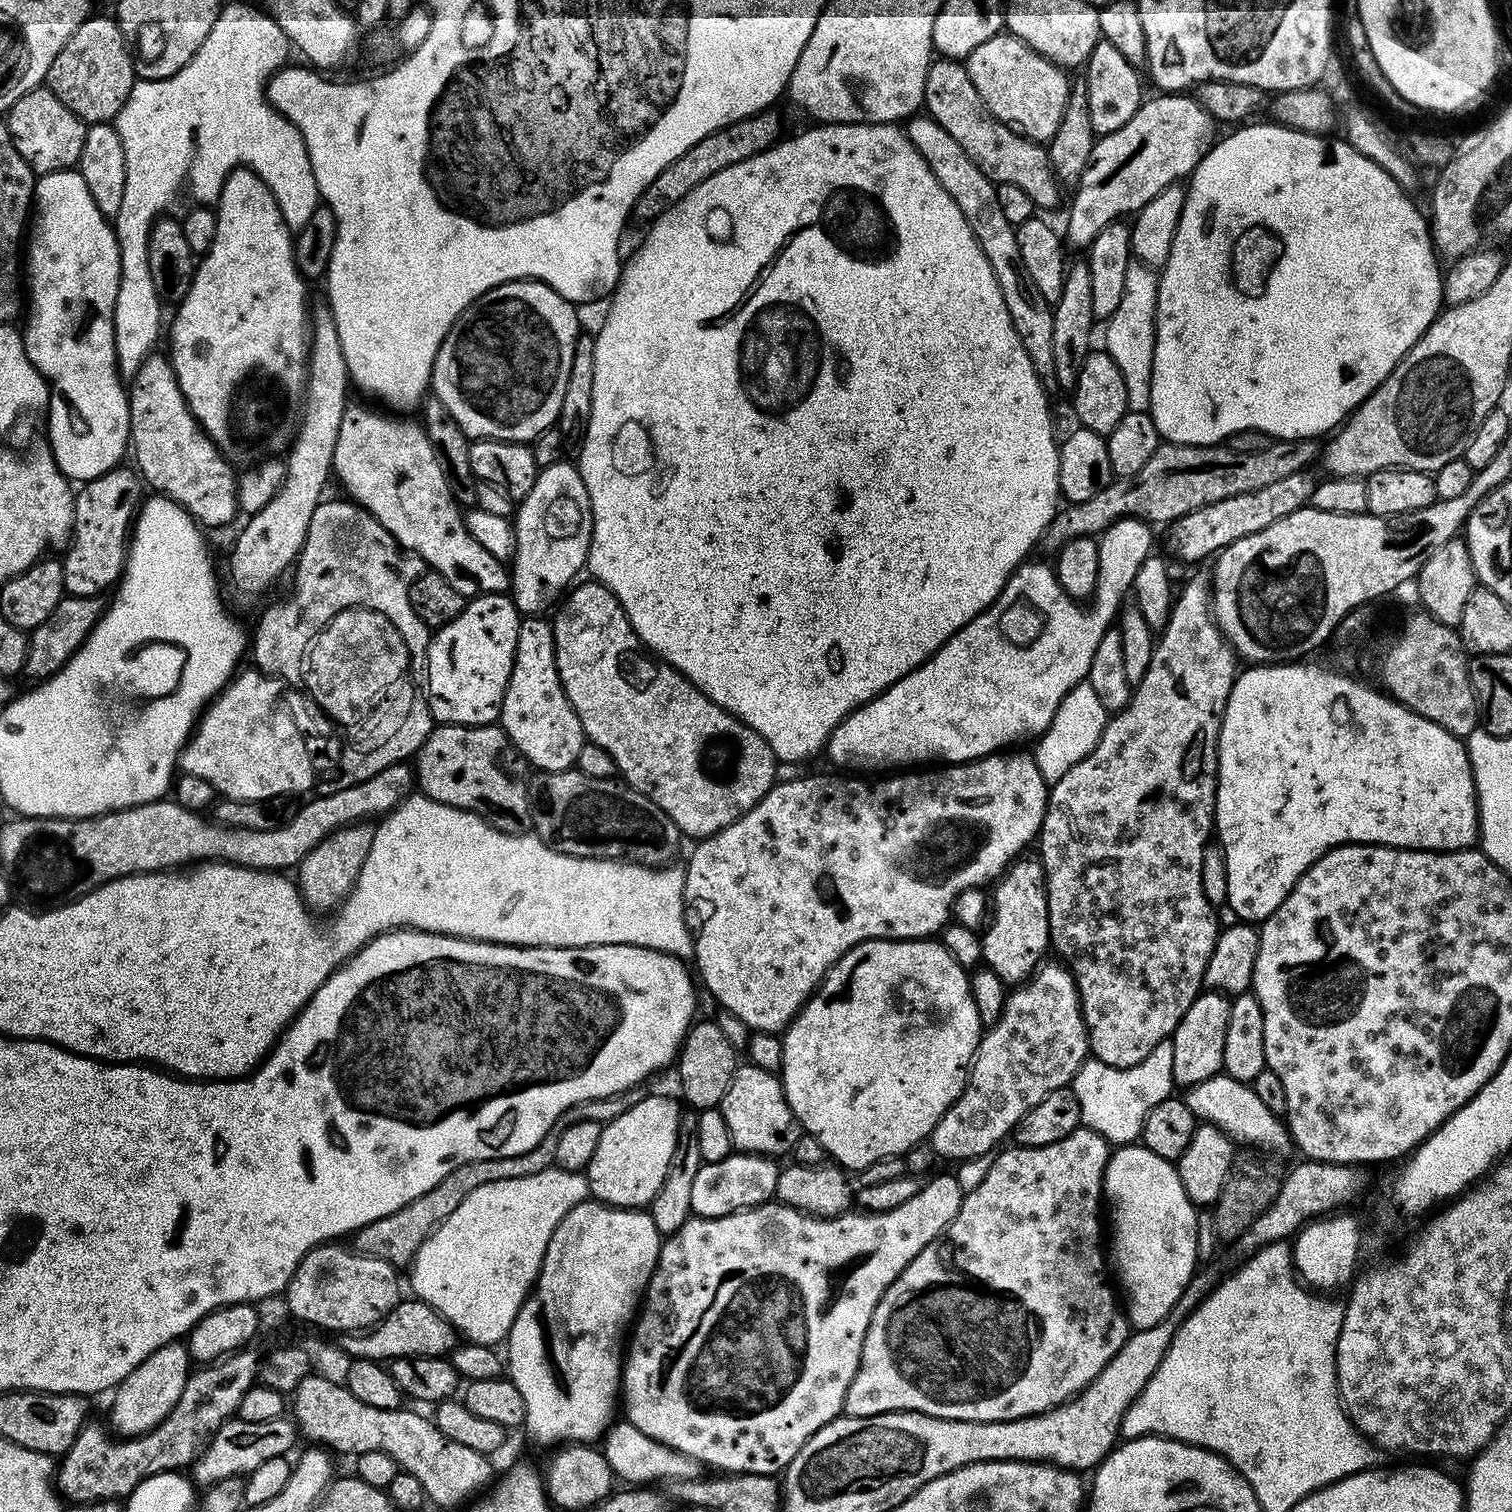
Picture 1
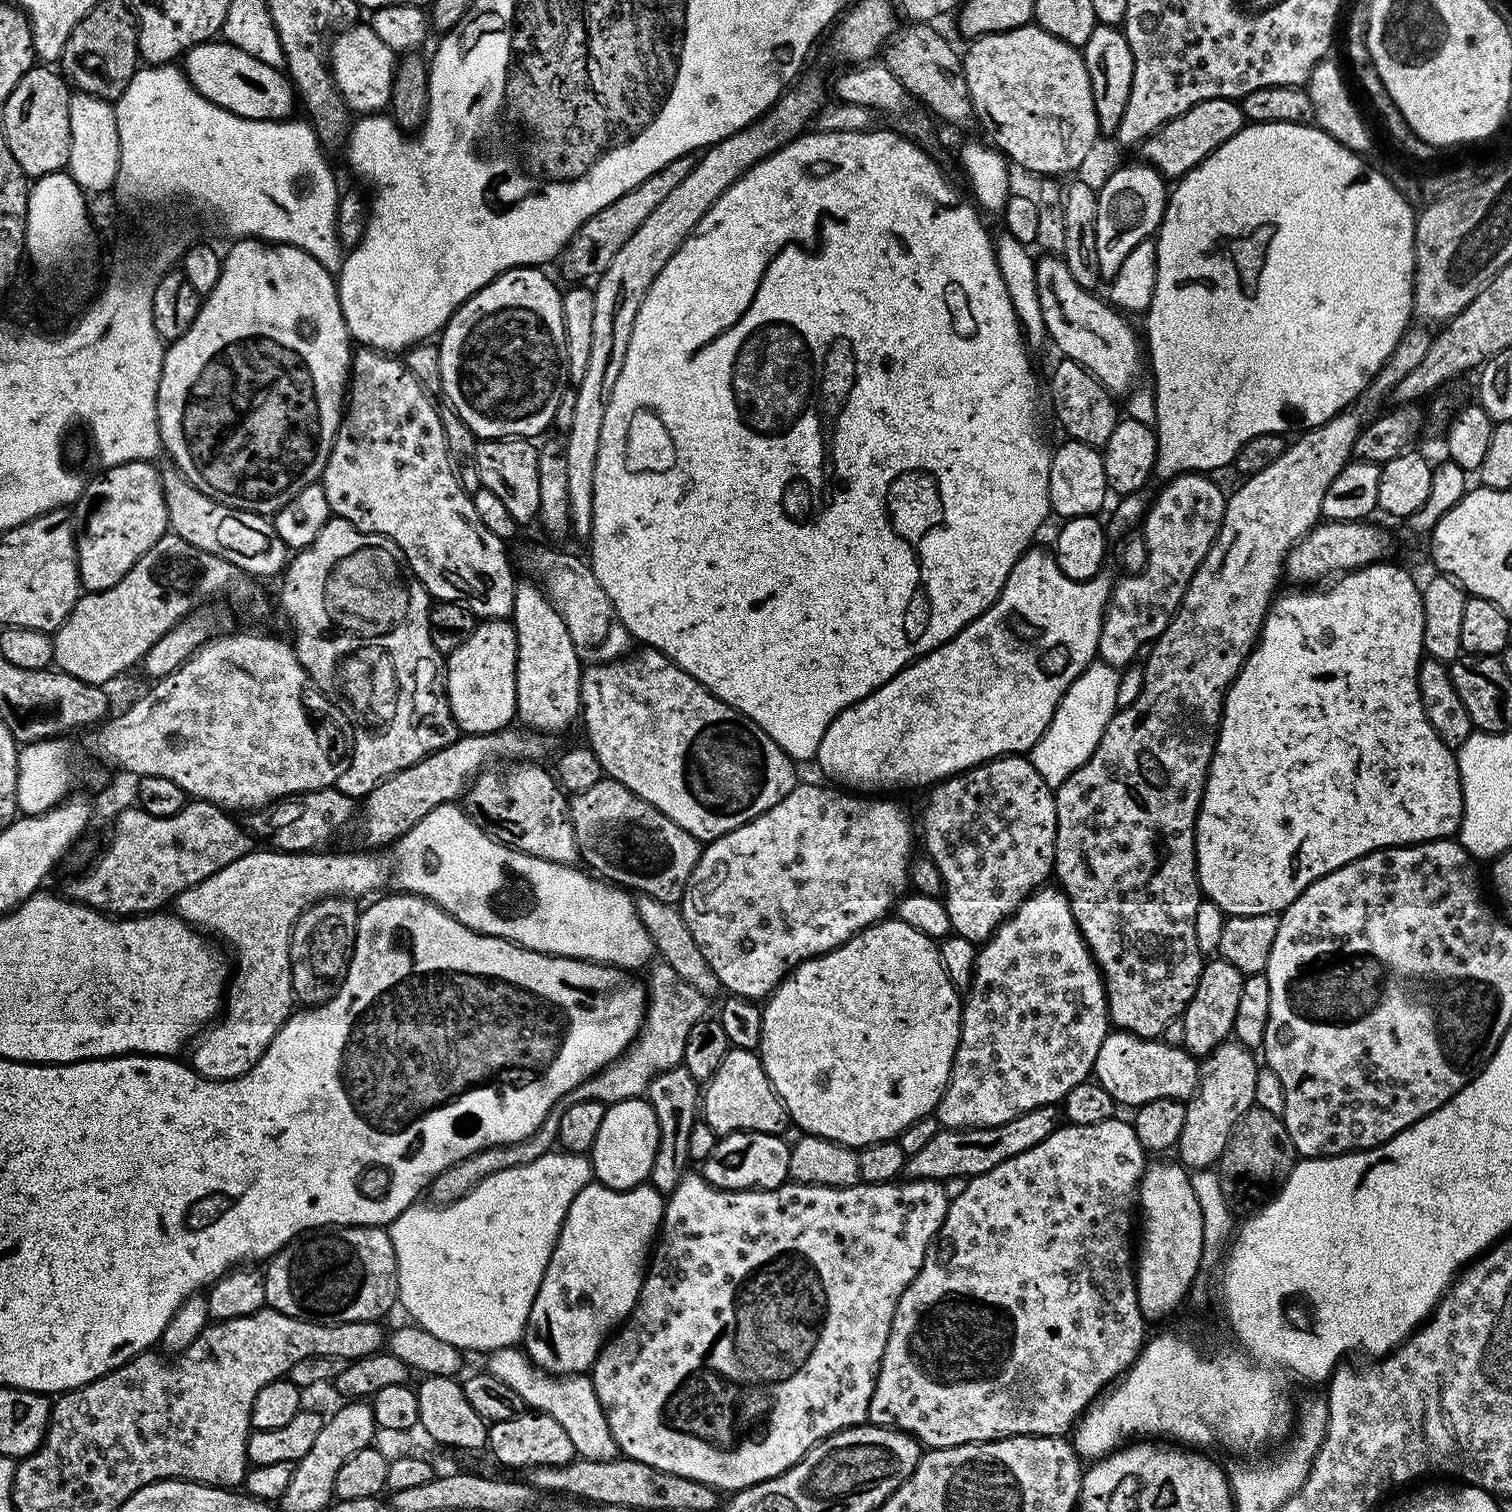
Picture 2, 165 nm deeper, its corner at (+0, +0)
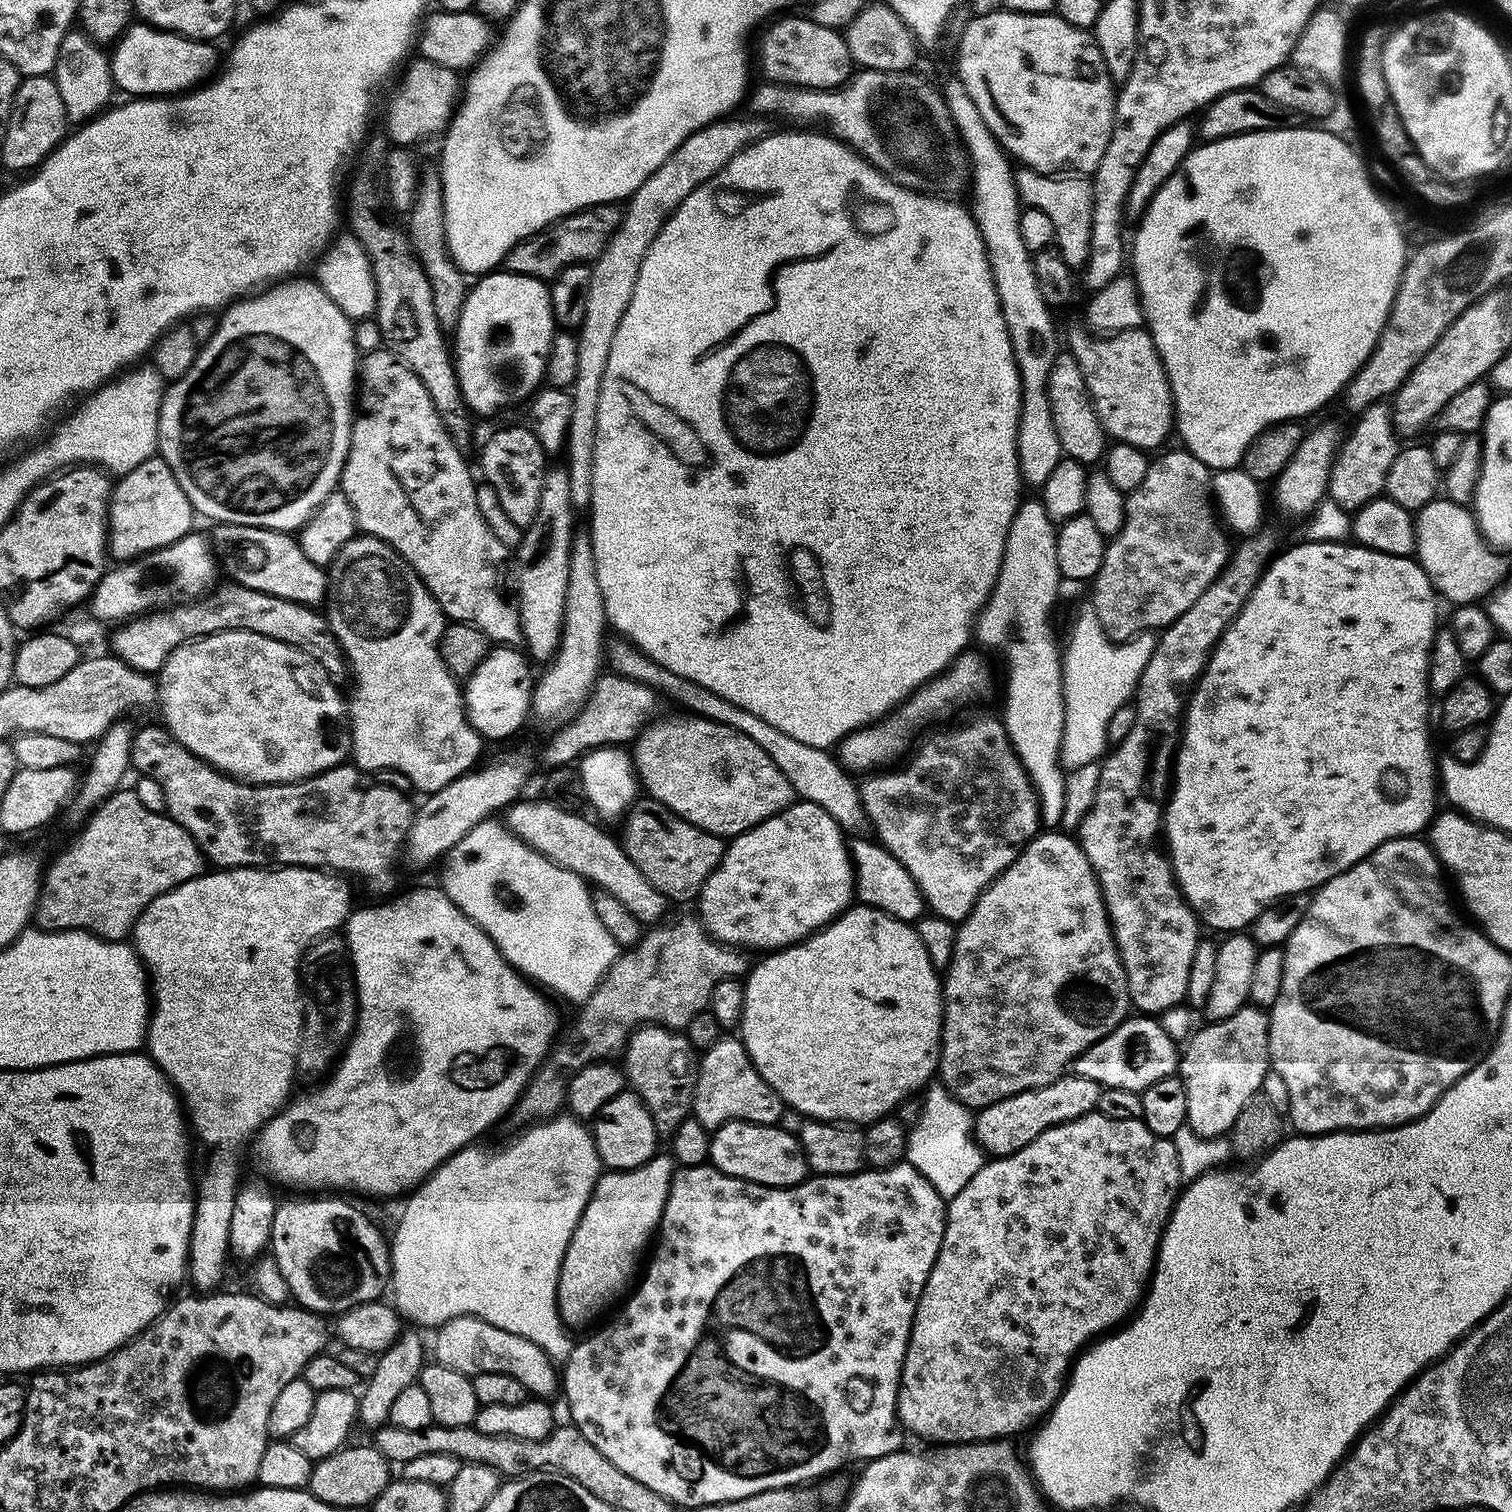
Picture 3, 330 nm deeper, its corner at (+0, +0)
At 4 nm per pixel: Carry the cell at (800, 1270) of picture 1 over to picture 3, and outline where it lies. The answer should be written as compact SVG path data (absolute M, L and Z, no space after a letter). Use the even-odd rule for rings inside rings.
M901 1162L889 1168L861 1170L854 1176L818 1176L812 1174L805 1178L801 1184L796 1184L792 1188L771 1188L765 1184L739 1180L733 1176L724 1175L724 1173L708 1164L699 1164L693 1168L677 1167L672 1173L666 1206L662 1210L660 1226L654 1236L654 1247L651 1249L651 1252L653 1251L652 1261L649 1262L648 1269L646 1269L646 1264L638 1283L631 1289L627 1299L623 1301L623 1304L625 1303L624 1309L617 1314L616 1320L602 1325L597 1332L590 1333L585 1340L577 1339L572 1345L568 1359L563 1361L562 1392L564 1388L564 1400L568 1403L569 1414L572 1415L571 1423L591 1444L598 1446L601 1454L610 1458L610 1462L614 1462L614 1466L618 1466L618 1470L630 1474L630 1478L642 1482L642 1486L650 1486L650 1490L658 1490L658 1494L662 1494L662 1498L669 1500L673 1506L680 1507L681 1504L682 1507L688 1508L688 1510L694 1510L698 1506L706 1506L707 1504L721 1504L731 1500L750 1498L750 1494L762 1494L766 1490L808 1486L821 1478L828 1478L839 1473L836 1472L839 1468L844 1468L847 1464L854 1463L855 1460L867 1462L882 1458L886 1454L901 1451L900 1436L902 1437L902 1432L896 1419L896 1399L900 1389L900 1375L910 1342L914 1314L918 1310L918 1302L922 1298L926 1278L930 1278L930 1270L934 1266L934 1262L938 1258L938 1250L942 1246L945 1215L945 1197L940 1196L938 1190L934 1190L934 1186L930 1186L930 1182L926 1182L924 1175L914 1165L907 1162Z

